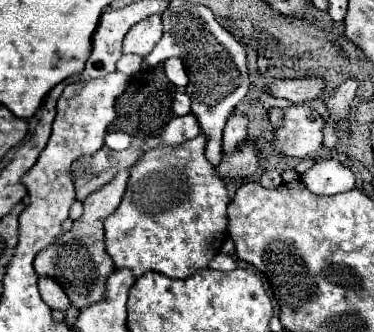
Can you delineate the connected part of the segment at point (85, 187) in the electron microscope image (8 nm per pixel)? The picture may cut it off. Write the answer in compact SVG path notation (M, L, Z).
M134 137L132 145L124 151L110 151L102 147L90 157L82 157L74 163L74 185L76 185L76 199L84 201L92 191L102 189L108 181L116 177L118 171L132 167L142 155L144 139Z

